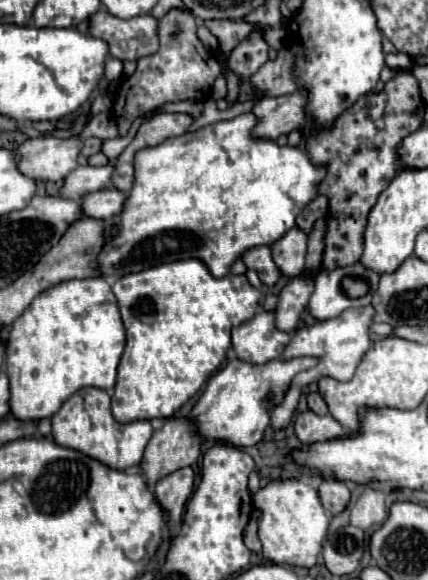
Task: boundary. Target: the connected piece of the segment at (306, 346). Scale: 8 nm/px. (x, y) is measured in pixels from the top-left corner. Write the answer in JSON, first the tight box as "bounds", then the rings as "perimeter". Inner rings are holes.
{"bounds":[272,306,374,428],"perimeter":[[[374,306],[348,308],[346,312],[342,312],[336,318],[316,322],[312,326],[304,326],[292,336],[290,344],[286,346],[286,350],[282,354],[284,360],[298,358],[298,356],[316,356],[316,358],[320,358],[320,362],[314,368],[310,368],[306,372],[300,372],[294,378],[294,384],[286,392],[284,402],[278,408],[274,408],[274,412],[272,412],[272,426],[274,428],[286,428],[290,424],[290,420],[292,420],[292,416],[296,412],[298,400],[300,400],[300,392],[302,392],[302,388],[306,384],[318,382],[318,378],[322,378],[322,376],[330,376],[330,378],[336,378],[336,380],[342,380],[342,382],[346,382],[346,380],[350,380],[354,376],[356,366],[360,364],[366,350],[372,346],[372,340],[370,340],[370,326],[374,322],[372,318],[374,318]]]}

